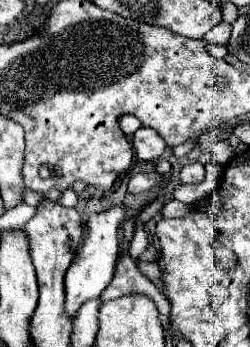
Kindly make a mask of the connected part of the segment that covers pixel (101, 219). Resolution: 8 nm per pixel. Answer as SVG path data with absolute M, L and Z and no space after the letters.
M114 206L112 210L106 210L102 214L94 214L88 218L88 232L86 238L80 246L80 250L76 252L66 278L64 278L64 286L66 286L66 304L64 304L64 312L68 316L74 316L78 312L78 308L92 300L92 298L100 298L100 294L106 290L106 286L110 284L112 276L114 276L114 264L116 264L116 256L118 256L118 228L122 224L122 218L126 214L124 206Z

